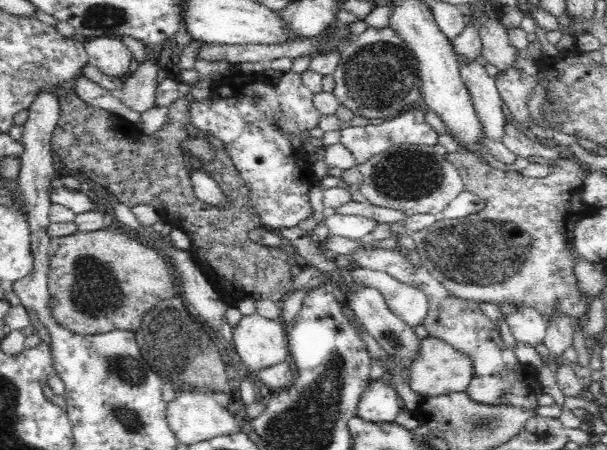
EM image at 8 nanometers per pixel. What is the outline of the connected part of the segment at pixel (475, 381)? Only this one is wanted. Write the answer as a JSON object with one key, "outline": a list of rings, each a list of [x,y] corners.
{"outline":[[[363,248],[350,253],[351,265],[362,266],[374,271],[383,271],[398,281],[423,291],[429,299],[429,310],[424,325],[429,337],[440,339],[458,349],[473,360],[473,378],[465,392],[472,400],[488,404],[517,404],[518,407],[538,407],[539,384],[535,371],[520,363],[517,355],[504,344],[496,320],[480,310],[479,302],[460,299],[444,288],[426,266],[413,265],[408,257],[397,250],[385,248]]]}

